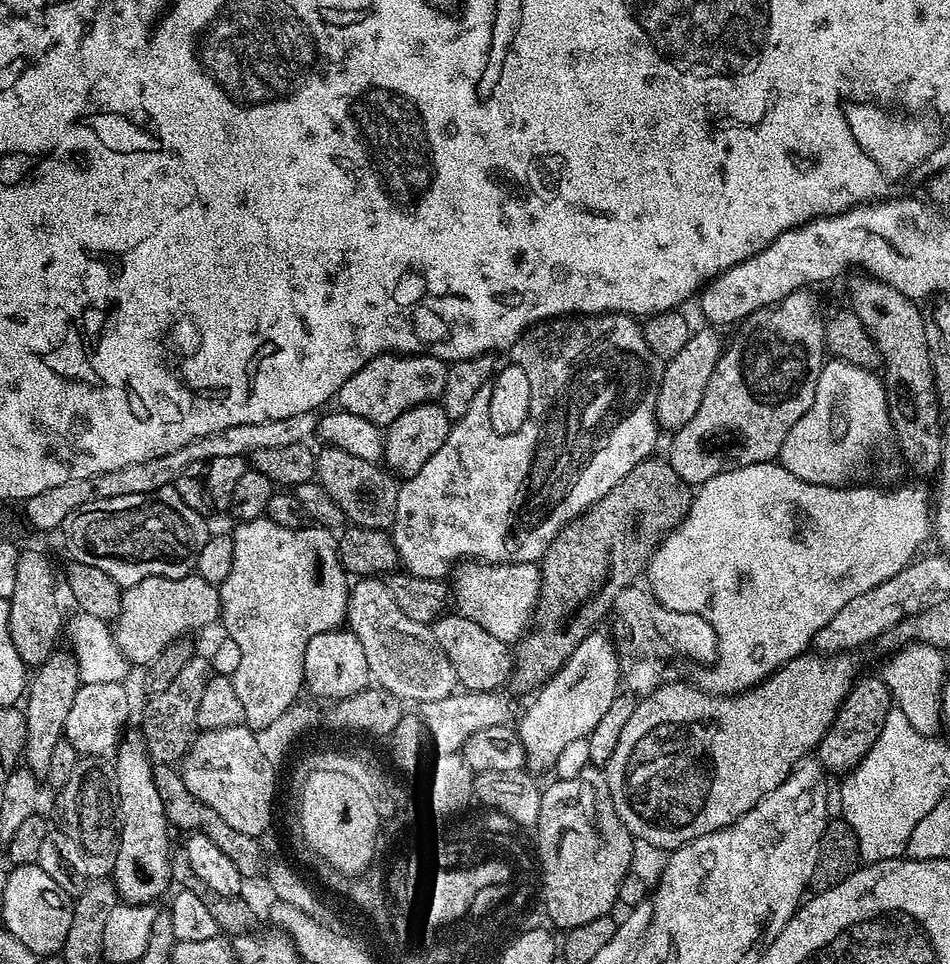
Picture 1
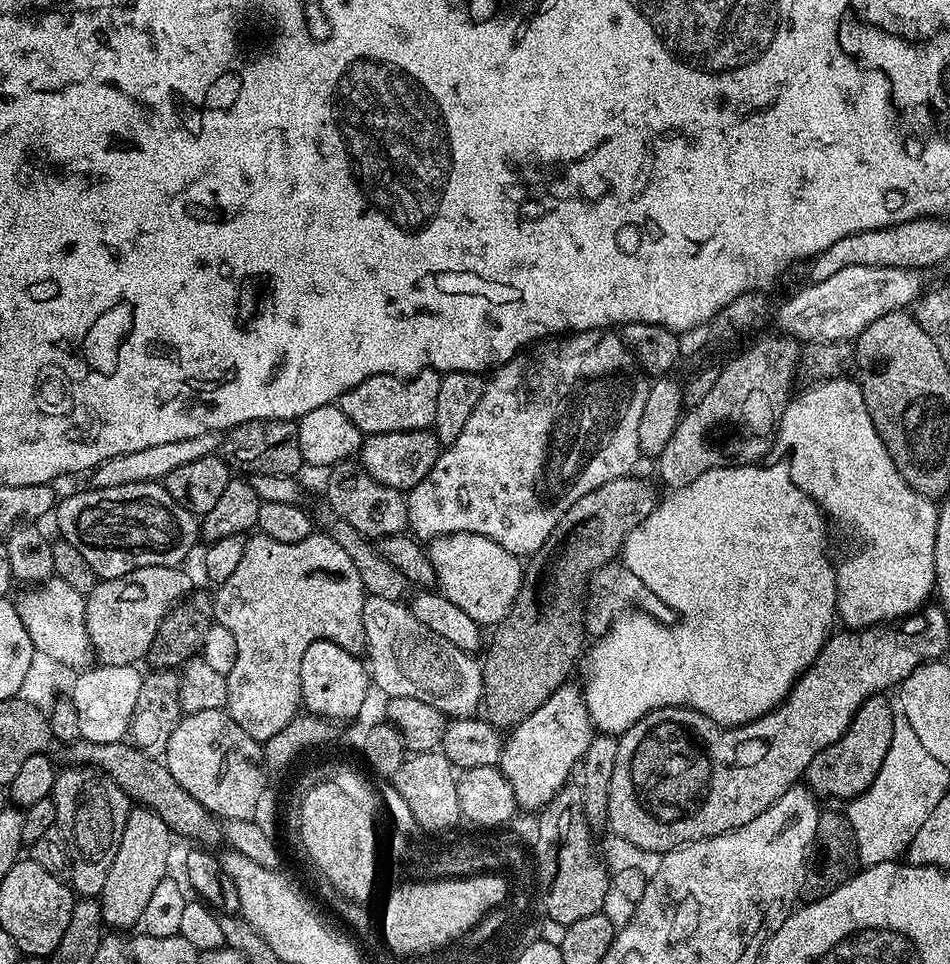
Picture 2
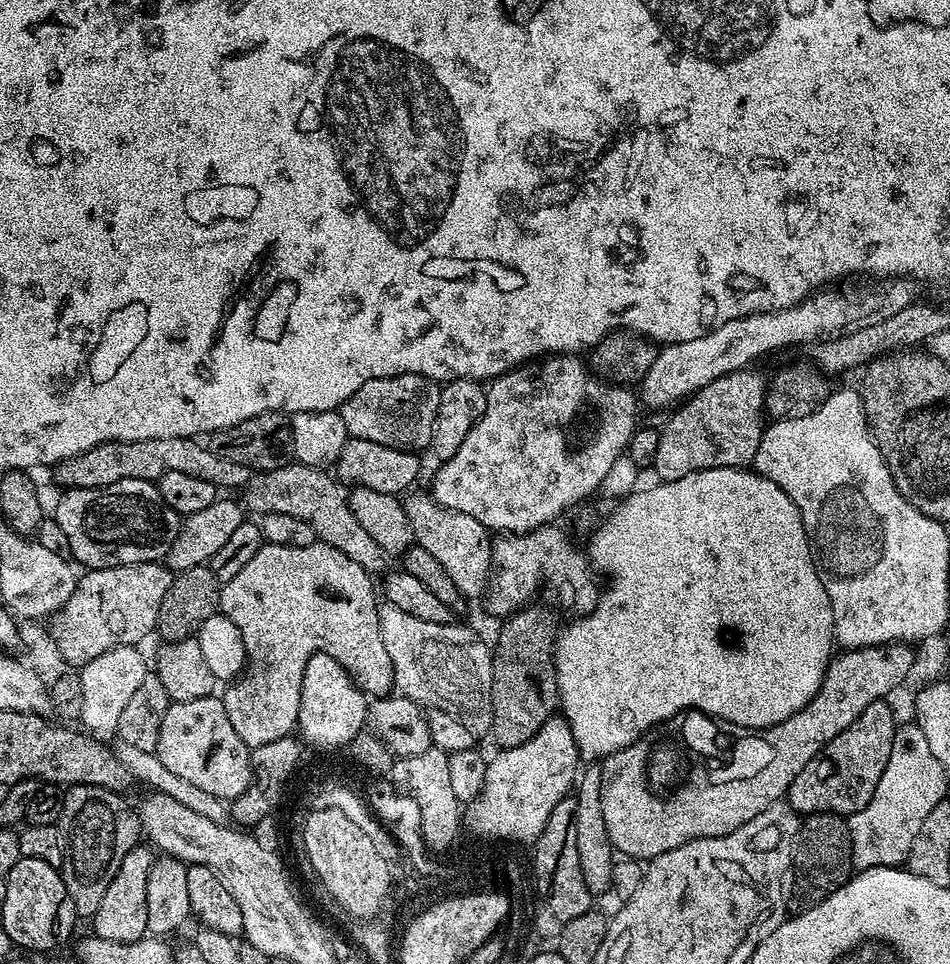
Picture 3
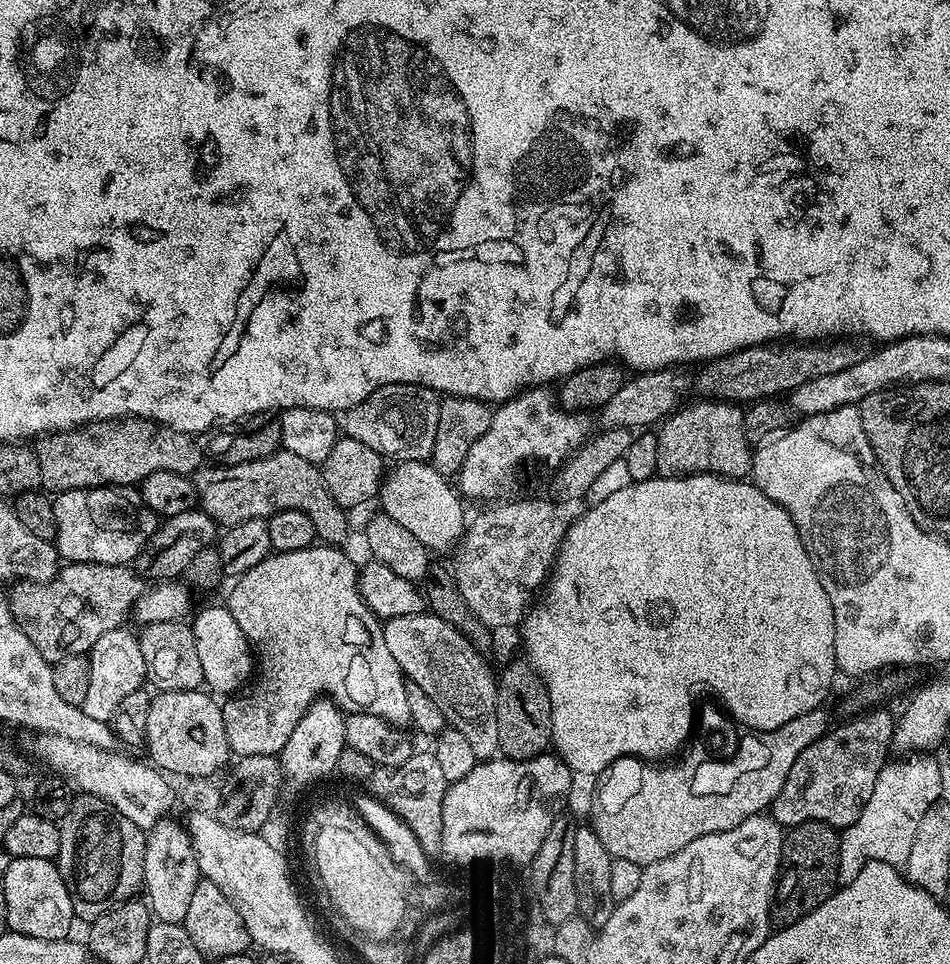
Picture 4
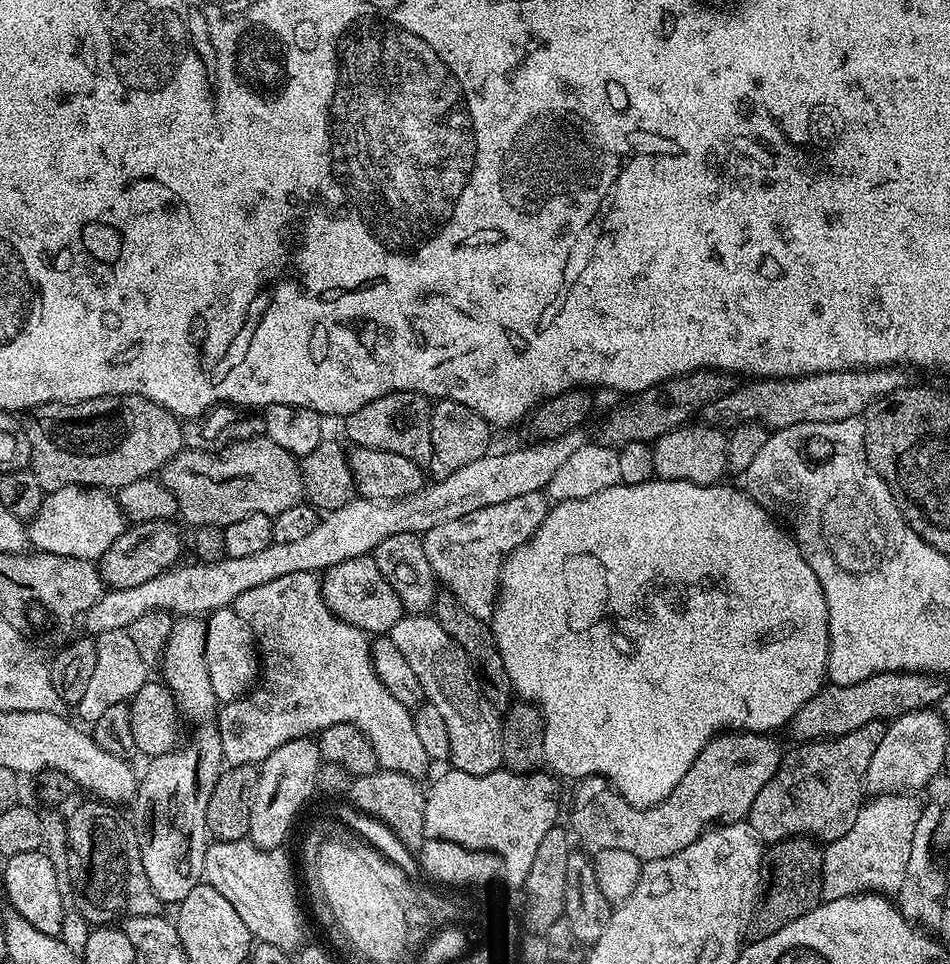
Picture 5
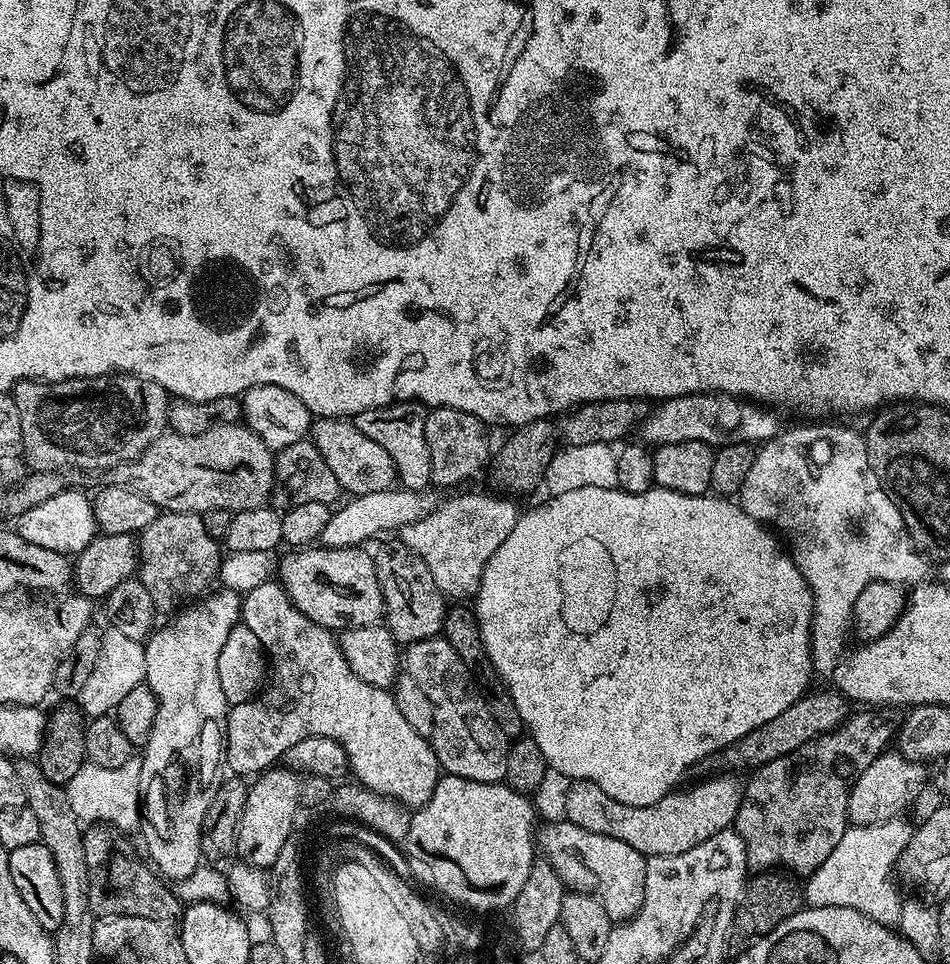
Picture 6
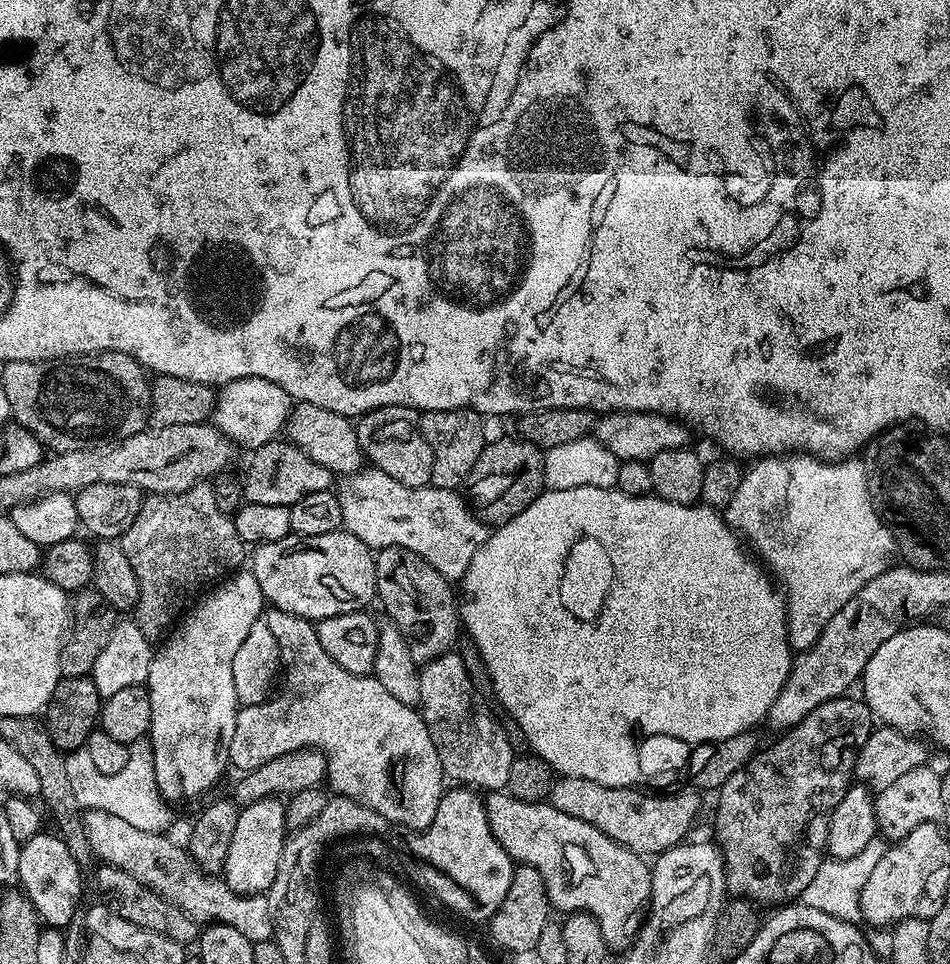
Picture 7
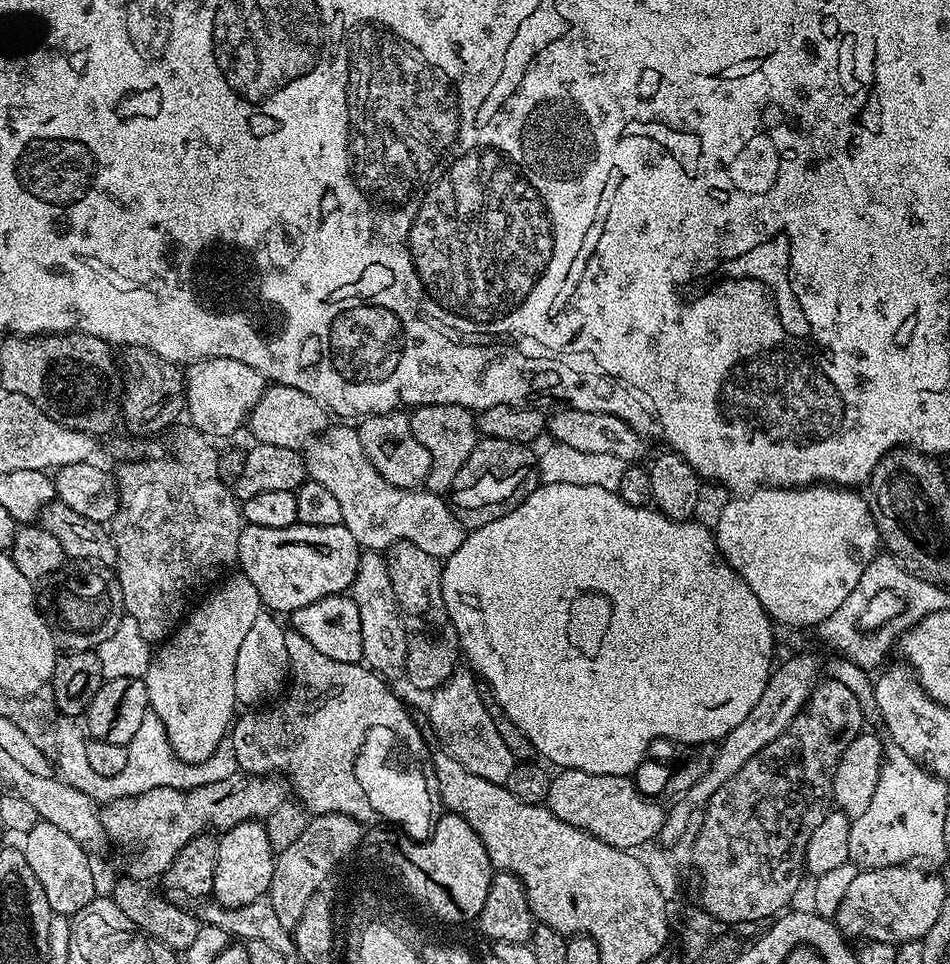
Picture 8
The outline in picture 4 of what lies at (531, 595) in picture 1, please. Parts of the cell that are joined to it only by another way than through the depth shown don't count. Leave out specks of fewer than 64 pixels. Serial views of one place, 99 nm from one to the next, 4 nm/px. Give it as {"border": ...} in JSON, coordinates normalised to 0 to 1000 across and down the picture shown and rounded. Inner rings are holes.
{"border":[[[422,477],[416,484],[403,495],[400,504],[398,523],[404,526],[401,527],[403,534],[415,537],[415,541],[432,550],[452,574],[475,574],[484,563],[491,547],[491,523],[483,509],[474,501],[473,495],[466,494],[453,479]]]}

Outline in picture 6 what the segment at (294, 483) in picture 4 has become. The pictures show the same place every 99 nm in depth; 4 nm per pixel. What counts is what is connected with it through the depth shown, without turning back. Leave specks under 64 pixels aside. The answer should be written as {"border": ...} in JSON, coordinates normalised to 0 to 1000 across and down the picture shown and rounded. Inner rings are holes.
{"border":[[[228,438],[213,450],[192,451],[176,447],[142,477],[115,485],[109,496],[114,502],[142,508],[162,521],[168,529],[214,533],[223,528],[238,528],[247,533],[255,529],[277,526],[283,520],[291,504],[291,474],[287,466],[282,465],[274,452],[263,447],[260,441],[253,438]]]}

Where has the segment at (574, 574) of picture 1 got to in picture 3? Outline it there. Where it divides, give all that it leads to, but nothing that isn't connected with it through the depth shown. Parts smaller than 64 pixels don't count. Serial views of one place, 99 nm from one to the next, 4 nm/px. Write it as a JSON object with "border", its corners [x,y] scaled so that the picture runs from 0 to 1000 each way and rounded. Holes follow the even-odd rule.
{"border":[[[561,624],[554,631],[534,640],[529,644],[531,647],[526,651],[526,661],[523,662],[522,668],[520,664],[520,671],[518,672],[518,758],[516,760],[517,767],[522,767],[526,771],[527,777],[540,776],[541,774],[549,774],[549,770],[558,770],[558,766],[562,766],[562,761],[566,761],[566,757],[571,757],[571,753],[580,745],[586,742],[587,731],[589,729],[589,717],[587,716],[587,703],[585,702],[585,661],[592,655],[592,646],[585,640],[585,635],[581,631],[576,631],[569,624]]]}

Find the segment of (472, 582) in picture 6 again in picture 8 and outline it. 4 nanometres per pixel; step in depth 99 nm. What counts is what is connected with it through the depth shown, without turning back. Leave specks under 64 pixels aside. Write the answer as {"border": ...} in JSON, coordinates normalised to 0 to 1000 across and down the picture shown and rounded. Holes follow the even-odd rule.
{"border":[[[358,438],[353,442],[346,443],[340,449],[341,465],[333,465],[329,469],[321,468],[318,476],[320,489],[323,497],[334,498],[347,512],[352,512],[352,518],[356,520],[356,526],[360,528],[361,544],[368,554],[373,554],[375,563],[383,571],[407,571],[421,560],[436,562],[448,571],[448,575],[460,579],[471,579],[476,570],[481,568],[488,560],[491,549],[480,537],[480,532],[476,530],[473,520],[466,513],[449,508],[435,508],[432,506],[420,506],[414,502],[408,502],[398,488],[385,475],[381,467],[379,449],[374,443],[365,444],[365,439]]]}

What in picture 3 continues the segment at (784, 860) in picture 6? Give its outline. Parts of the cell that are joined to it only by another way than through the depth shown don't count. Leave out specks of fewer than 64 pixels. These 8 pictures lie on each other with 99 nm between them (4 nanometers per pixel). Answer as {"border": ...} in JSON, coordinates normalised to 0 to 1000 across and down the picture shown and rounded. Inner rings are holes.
{"border":[[[932,725],[916,728],[916,732],[903,741],[896,753],[886,757],[882,766],[861,778],[861,782],[844,795],[840,807],[836,807],[829,816],[828,834],[843,844],[879,842],[889,849],[907,840],[912,832],[920,828],[920,820],[924,820],[924,810],[928,808],[928,799],[933,799],[933,790],[937,790],[944,754]]]}

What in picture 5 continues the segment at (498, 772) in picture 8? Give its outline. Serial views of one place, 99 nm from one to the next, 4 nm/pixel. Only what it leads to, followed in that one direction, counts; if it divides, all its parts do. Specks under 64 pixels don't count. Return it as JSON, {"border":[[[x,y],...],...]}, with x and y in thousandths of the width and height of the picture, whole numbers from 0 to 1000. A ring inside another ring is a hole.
{"border":[[[454,637],[422,639],[411,659],[415,670],[419,670],[427,688],[435,693],[440,707],[444,707],[449,729],[461,732],[465,740],[469,761],[474,763],[475,796],[481,801],[504,805],[527,800],[531,791],[526,760],[528,743],[523,734],[512,728],[512,720],[507,720],[501,696],[495,691],[491,678],[486,678],[486,670],[461,649],[459,640]]]}

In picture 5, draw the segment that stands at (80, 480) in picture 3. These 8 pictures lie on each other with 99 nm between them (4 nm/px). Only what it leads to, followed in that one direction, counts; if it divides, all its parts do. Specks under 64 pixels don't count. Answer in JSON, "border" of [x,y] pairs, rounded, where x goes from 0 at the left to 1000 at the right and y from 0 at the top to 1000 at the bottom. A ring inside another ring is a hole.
{"border":[[[104,411],[103,413],[99,413],[98,415],[86,415],[83,419],[46,419],[46,432],[51,432],[51,440],[28,440],[24,441],[27,454],[31,455],[32,463],[34,464],[34,475],[32,480],[32,487],[36,492],[37,496],[40,496],[40,501],[42,505],[46,506],[47,511],[56,510],[57,508],[65,508],[69,504],[78,504],[79,502],[83,502],[86,506],[107,506],[111,508],[125,508],[128,504],[137,504],[137,500],[145,500],[149,496],[154,496],[155,494],[160,494],[161,492],[167,491],[174,481],[177,481],[185,472],[191,469],[191,466],[195,464],[196,461],[196,448],[192,443],[189,445],[191,437],[182,429],[179,425],[175,425],[171,421],[166,421],[162,417],[158,417],[154,414],[153,411]]]}

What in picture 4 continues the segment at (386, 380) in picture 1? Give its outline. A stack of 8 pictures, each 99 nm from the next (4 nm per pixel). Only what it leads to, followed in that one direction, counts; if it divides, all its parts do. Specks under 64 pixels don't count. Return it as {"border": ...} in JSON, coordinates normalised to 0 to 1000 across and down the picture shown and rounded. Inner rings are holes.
{"border":[[[407,398],[398,405],[394,405],[381,417],[360,428],[361,451],[382,459],[389,463],[400,473],[412,475],[414,478],[422,477],[444,477],[454,478],[457,467],[457,450],[461,450],[461,425],[463,424],[464,412],[455,402],[446,402],[443,398]]]}

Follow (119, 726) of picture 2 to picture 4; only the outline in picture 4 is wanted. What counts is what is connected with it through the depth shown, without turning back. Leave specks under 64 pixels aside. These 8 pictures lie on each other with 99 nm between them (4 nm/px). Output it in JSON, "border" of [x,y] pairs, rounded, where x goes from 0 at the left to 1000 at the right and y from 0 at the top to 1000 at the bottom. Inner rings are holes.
{"border":[[[127,649],[107,658],[103,666],[99,666],[96,676],[92,677],[95,691],[95,707],[91,712],[91,724],[86,731],[91,741],[97,745],[117,748],[120,732],[133,724],[133,720],[145,716],[154,705],[154,687],[149,687],[149,670],[146,659],[142,655],[134,656]]]}

